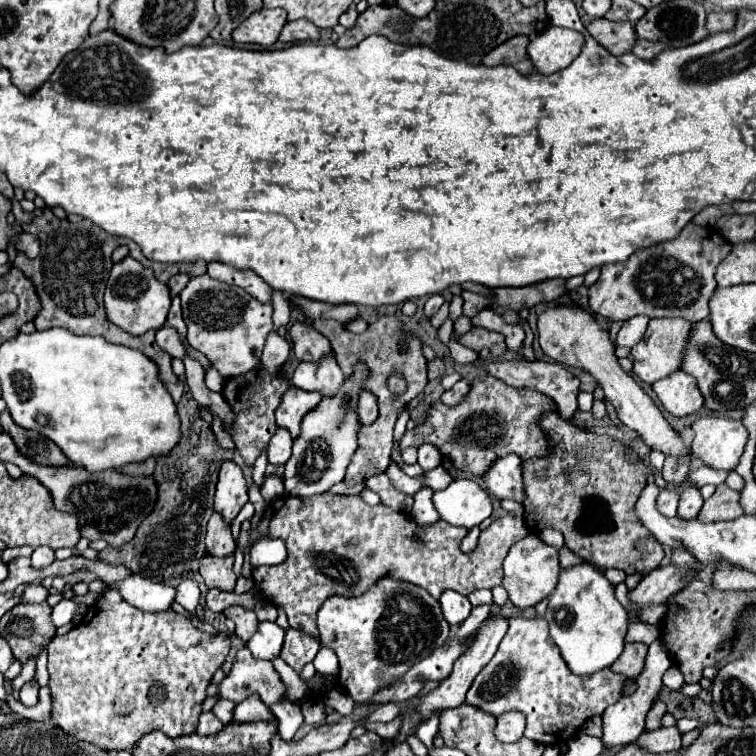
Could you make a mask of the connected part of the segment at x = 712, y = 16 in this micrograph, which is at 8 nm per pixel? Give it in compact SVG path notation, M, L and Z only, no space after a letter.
M711 11L707 15L707 29L709 33L719 33L719 31L729 31L735 25L735 13L731 11Z

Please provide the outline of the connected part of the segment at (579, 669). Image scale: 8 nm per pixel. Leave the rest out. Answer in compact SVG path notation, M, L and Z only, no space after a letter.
M589 563L563 569L559 585L549 595L549 607L545 613L551 639L561 649L565 663L575 675L591 675L605 667L611 667L619 659L625 647L627 635L627 611L615 599L613 585L605 575Z

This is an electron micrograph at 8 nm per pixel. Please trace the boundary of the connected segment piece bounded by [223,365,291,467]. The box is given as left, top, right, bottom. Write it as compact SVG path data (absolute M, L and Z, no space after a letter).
M257 365L255 369L251 369L245 375L227 379L223 385L223 397L227 399L227 403L231 405L231 409L235 413L235 421L231 425L223 423L223 429L233 437L237 451L241 453L245 465L249 465L249 467L255 465L257 457L263 453L263 449L267 447L269 439L273 437L273 433L277 429L275 409L277 409L283 393L287 393L287 389L291 387L285 375L287 373L283 367L275 373L269 373L263 365Z

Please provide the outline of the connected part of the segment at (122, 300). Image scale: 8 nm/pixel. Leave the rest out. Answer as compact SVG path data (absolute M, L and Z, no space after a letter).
M125 257L121 263L115 263L111 269L111 275L107 279L107 287L105 287L105 313L107 319L111 323L115 323L117 327L121 327L123 331L131 333L131 335L143 335L149 329L161 329L165 325L167 313L171 307L171 295L169 295L169 287L167 283L161 283L155 279L153 269L143 267L139 261L135 261L133 257Z

